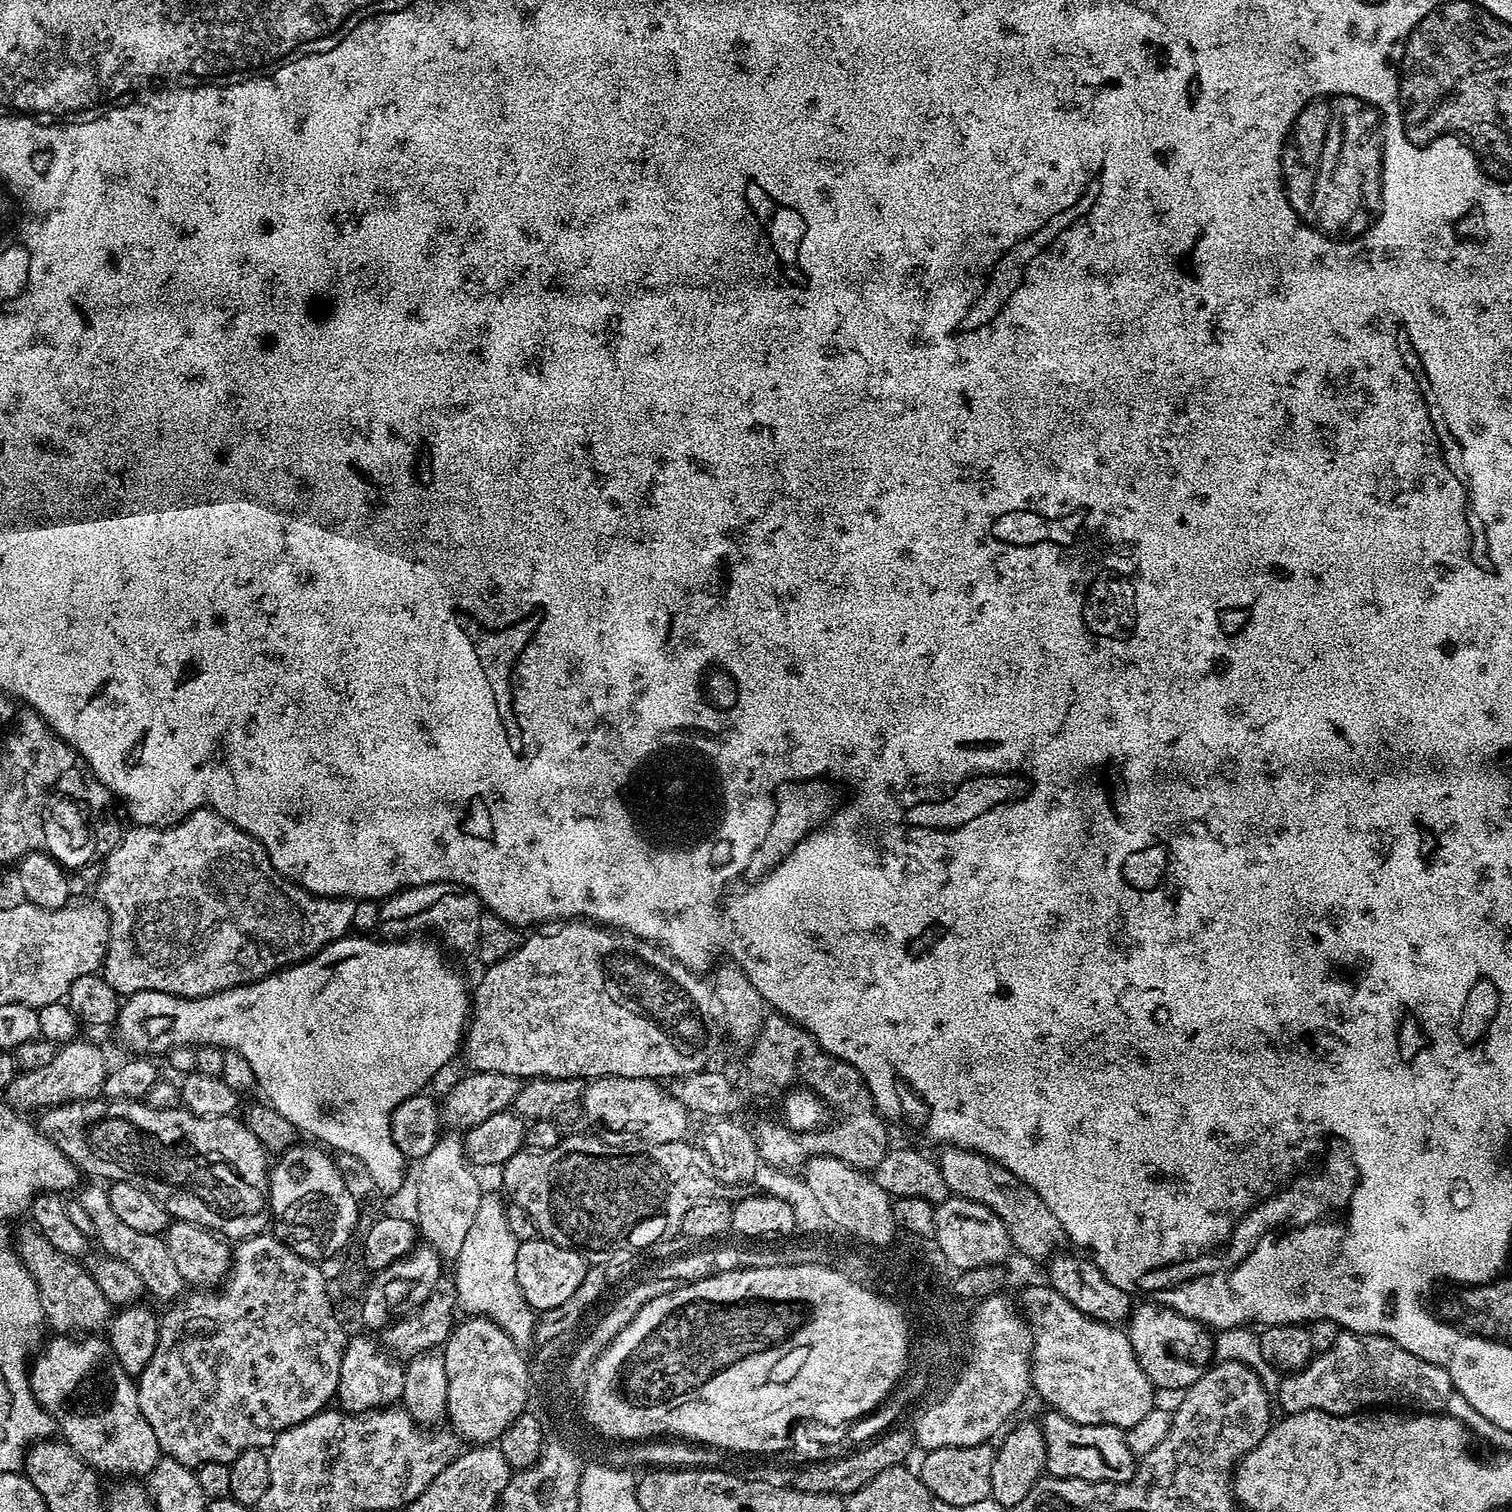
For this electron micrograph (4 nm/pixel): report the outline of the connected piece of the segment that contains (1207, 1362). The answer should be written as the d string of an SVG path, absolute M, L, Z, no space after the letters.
M1145 1302L1133 1311L1126 1331L1140 1365L1145 1370L1156 1368L1154 1384L1157 1389L1169 1388L1177 1393L1187 1390L1191 1384L1198 1382L1198 1378L1202 1378L1204 1371L1213 1363L1213 1333L1197 1320L1186 1318L1173 1308Z

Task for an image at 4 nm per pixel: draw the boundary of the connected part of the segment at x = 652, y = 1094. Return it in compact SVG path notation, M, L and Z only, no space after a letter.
M598 1076L585 1083L578 1107L591 1131L608 1144L627 1147L678 1141L687 1135L690 1113L662 1087L654 1080Z

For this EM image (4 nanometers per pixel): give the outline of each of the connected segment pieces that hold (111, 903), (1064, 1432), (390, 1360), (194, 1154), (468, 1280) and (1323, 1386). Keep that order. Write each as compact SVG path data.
M199 808L189 814L179 824L165 829L132 826L121 835L120 843L103 861L100 881L96 884L96 896L99 907L108 914L108 951L104 953L102 975L105 982L118 994L134 992L168 992L171 996L195 998L213 996L216 992L225 992L227 988L237 988L243 984L253 984L273 972L308 960L315 952L320 952L331 940L340 940L352 932L354 910L357 901L347 898L329 898L313 896L305 892L300 885L287 880L281 872L273 868L266 850L248 833L236 828L226 818L222 818L210 808Z
M1045 1411L1044 1467L1048 1476L1064 1476L1068 1480L1105 1480L1121 1484L1136 1472L1138 1458L1126 1446L1125 1429L1113 1424L1079 1424L1058 1411Z
M352 1336L344 1347L342 1370L338 1378L338 1390L335 1399L340 1400L343 1411L375 1412L399 1405L403 1401L404 1364L393 1356L379 1339L368 1336Z
M97 1098L45 1109L39 1113L38 1130L51 1144L56 1144L66 1158L76 1163L81 1173L93 1172L96 1176L105 1176L108 1182L121 1180L138 1186L149 1192L168 1211L169 1217L199 1224L221 1238L239 1242L269 1227L270 1156L245 1121L236 1119L235 1115L202 1118L193 1116L183 1107L156 1110L144 1102Z
M485 1195L474 1222L467 1231L466 1240L461 1253L454 1261L456 1276L456 1307L465 1317L484 1316L492 1320L512 1341L520 1340L520 1324L528 1324L528 1313L531 1306L524 1308L526 1298L522 1298L522 1290L518 1290L516 1277L516 1246L518 1241L510 1234L510 1226L506 1226L506 1204L503 1199Z
M1344 1330L1330 1350L1313 1355L1302 1371L1287 1373L1274 1396L1288 1414L1306 1410L1322 1410L1335 1416L1351 1416L1365 1410L1440 1414L1453 1391L1452 1379L1444 1368L1410 1354L1410 1350L1402 1350L1385 1336L1363 1336L1361 1332Z

